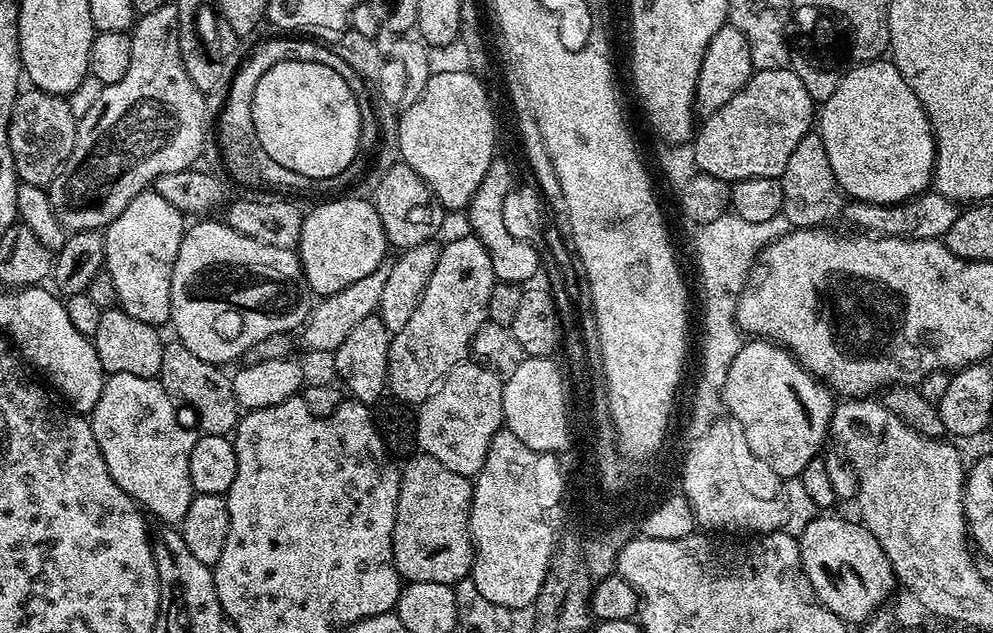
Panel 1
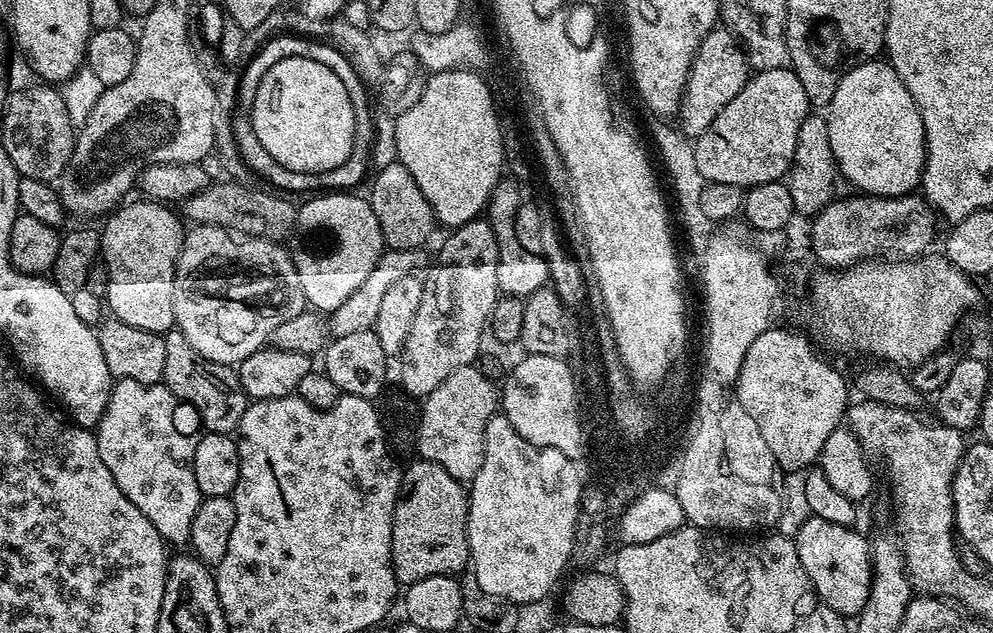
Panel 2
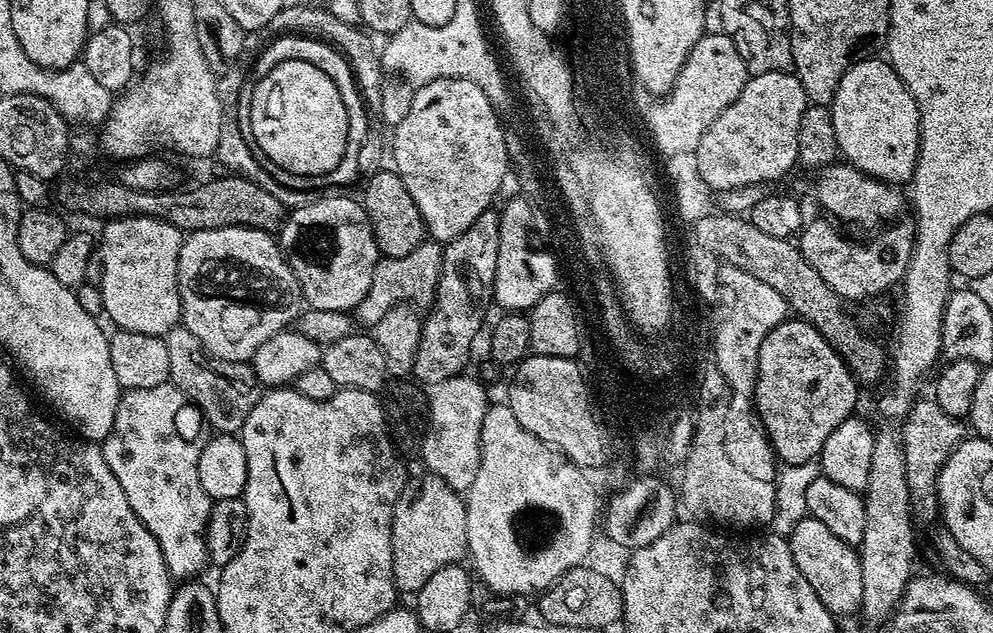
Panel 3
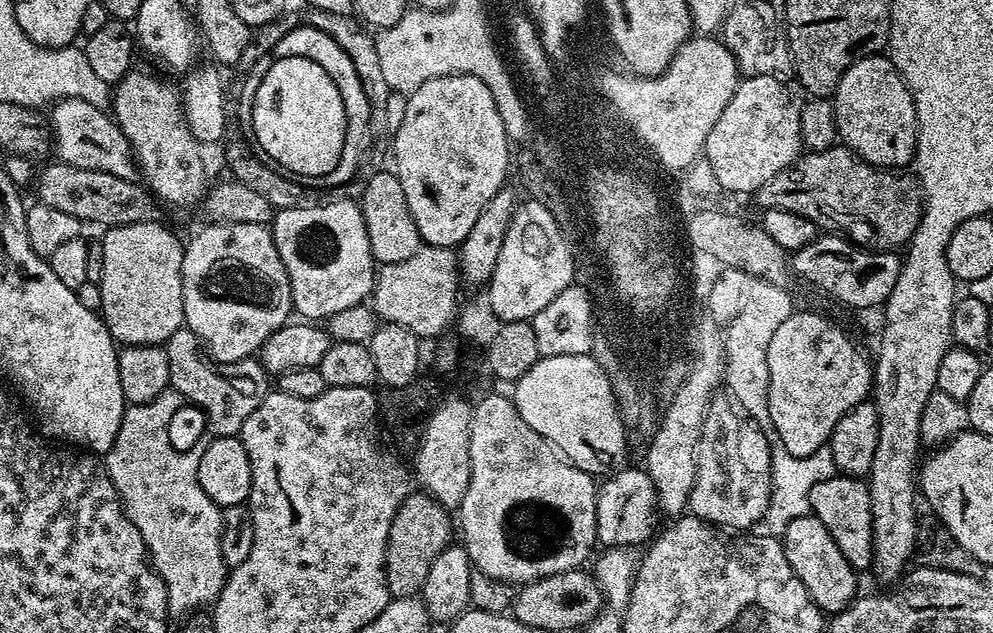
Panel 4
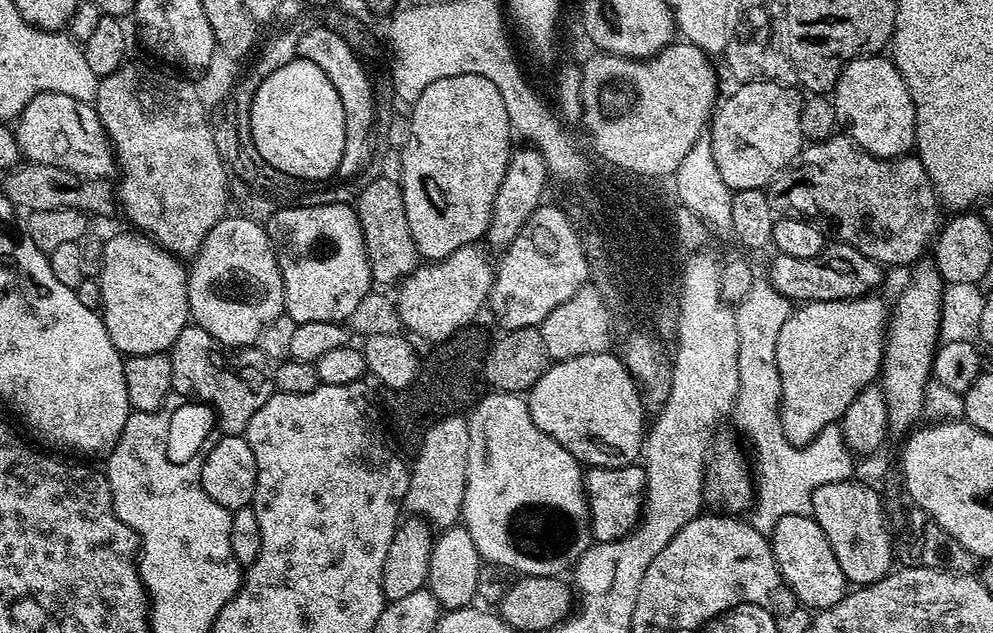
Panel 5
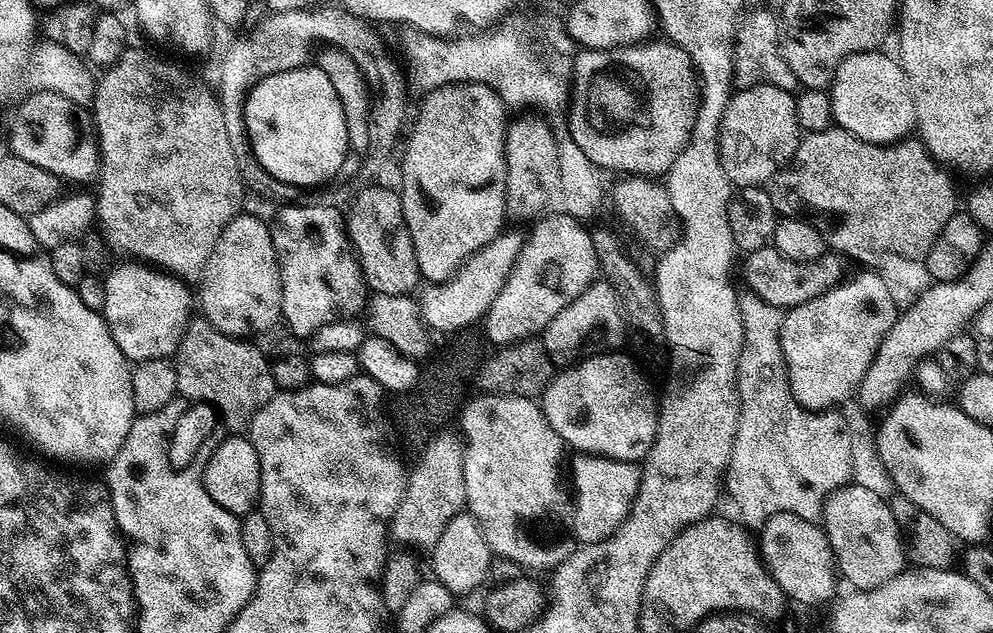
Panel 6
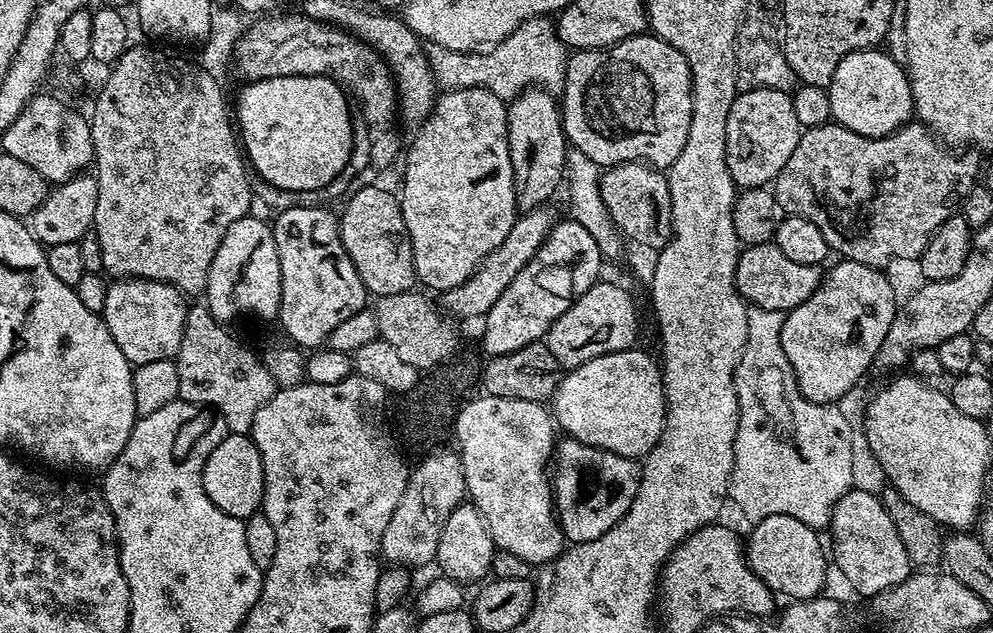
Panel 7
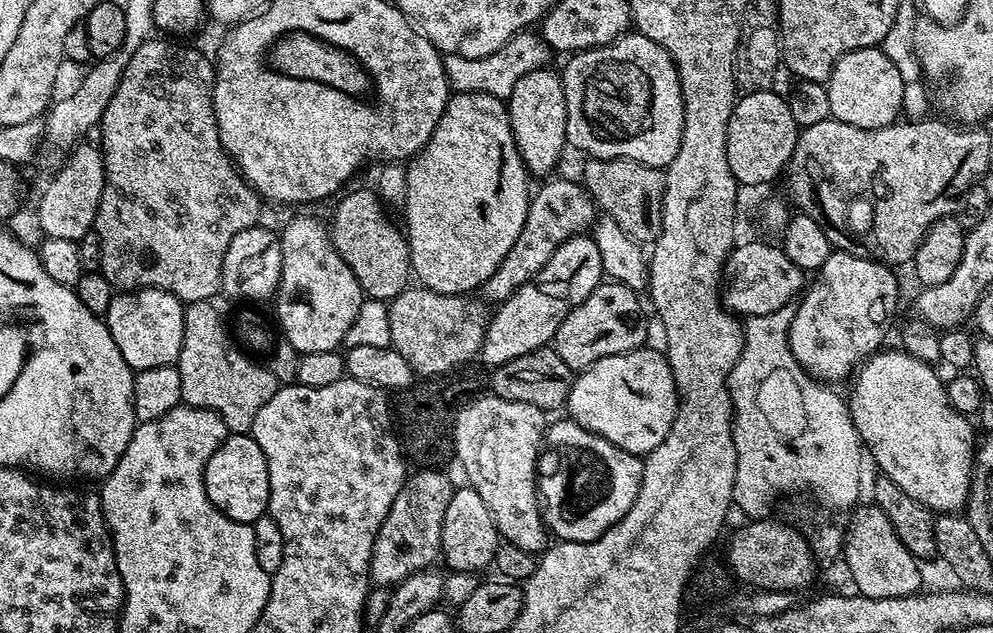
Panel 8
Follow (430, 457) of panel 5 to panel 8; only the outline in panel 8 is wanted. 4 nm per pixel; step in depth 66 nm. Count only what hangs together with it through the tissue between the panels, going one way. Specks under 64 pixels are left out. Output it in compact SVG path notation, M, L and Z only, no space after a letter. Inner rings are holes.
M444 470L419 471L405 479L398 498L394 498L394 506L390 506L378 530L368 571L373 585L395 586L410 574L433 567L435 560L441 559L442 522L446 518L446 506L450 506L454 484L448 481Z

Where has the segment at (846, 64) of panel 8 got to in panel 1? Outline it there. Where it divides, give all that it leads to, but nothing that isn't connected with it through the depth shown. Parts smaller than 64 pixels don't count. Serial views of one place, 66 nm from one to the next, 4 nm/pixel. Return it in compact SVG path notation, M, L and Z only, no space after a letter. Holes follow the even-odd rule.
M891 59L858 64L843 73L829 91L828 99L819 105L818 131L830 157L830 170L834 170L834 178L840 183L845 197L865 200L867 204L900 204L929 191L933 183L936 140L932 136L932 127L926 118L926 110L922 110L922 102L918 102L914 90L910 90L906 78L902 78Z

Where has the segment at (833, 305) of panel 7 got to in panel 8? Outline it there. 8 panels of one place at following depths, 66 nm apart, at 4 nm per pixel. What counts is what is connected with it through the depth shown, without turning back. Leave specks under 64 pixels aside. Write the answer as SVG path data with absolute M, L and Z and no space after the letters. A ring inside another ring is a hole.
M834 250L830 258L826 258L815 277L816 285L813 288L811 285L795 305L796 314L788 331L788 341L790 348L794 350L796 361L808 371L809 376L821 382L847 381L883 345L880 343L892 324L896 303L900 304L902 300L898 276L892 272L895 271L879 260L867 260L864 256L855 256L849 252Z

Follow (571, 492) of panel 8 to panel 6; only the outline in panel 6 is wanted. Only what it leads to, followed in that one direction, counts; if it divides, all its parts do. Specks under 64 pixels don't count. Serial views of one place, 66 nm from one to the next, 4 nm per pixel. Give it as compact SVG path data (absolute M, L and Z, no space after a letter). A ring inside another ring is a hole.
M576 454L573 457L572 484L576 487L576 496L574 492L574 511L570 516L572 534L580 544L596 544L614 534L614 530L618 530L618 526L631 512L632 503L640 489L642 468L639 463L630 460L611 460L605 456Z

